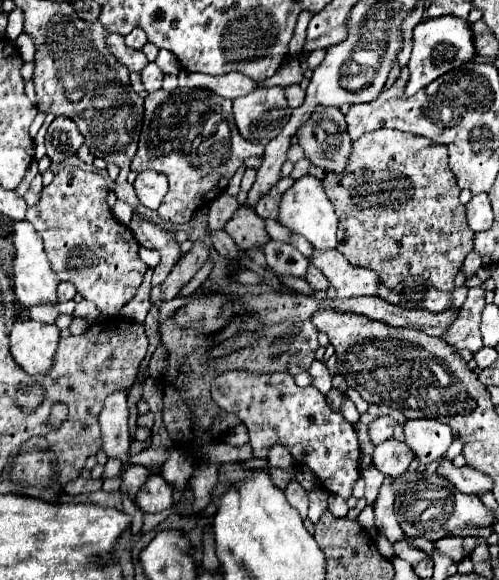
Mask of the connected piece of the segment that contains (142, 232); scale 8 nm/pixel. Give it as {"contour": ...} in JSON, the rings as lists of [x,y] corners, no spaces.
{"contour":[[[133,215],[129,229],[135,235],[135,239],[139,241],[139,245],[159,251],[161,261],[153,269],[153,285],[161,285],[165,281],[165,277],[171,273],[173,265],[179,261],[181,245],[175,241],[175,235],[171,231],[167,231],[161,225],[151,223],[139,215]]]}

